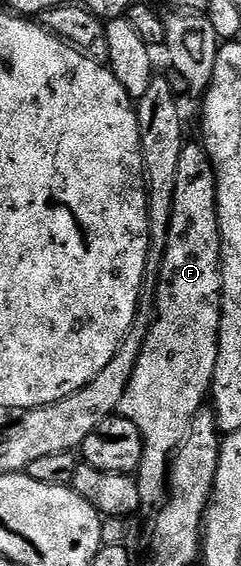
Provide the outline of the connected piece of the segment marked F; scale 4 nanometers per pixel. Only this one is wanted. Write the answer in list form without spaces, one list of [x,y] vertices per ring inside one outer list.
[[[186,143],[179,151],[179,168],[175,178],[175,203],[171,207],[171,223],[167,231],[167,251],[163,255],[163,271],[159,271],[157,314],[153,317],[145,345],[141,348],[135,371],[117,413],[131,419],[139,427],[143,439],[143,455],[136,471],[141,509],[156,511],[165,504],[169,467],[174,453],[181,448],[193,416],[206,404],[213,388],[213,372],[219,359],[221,334],[221,220],[217,218],[217,176],[213,162],[200,143]]]

